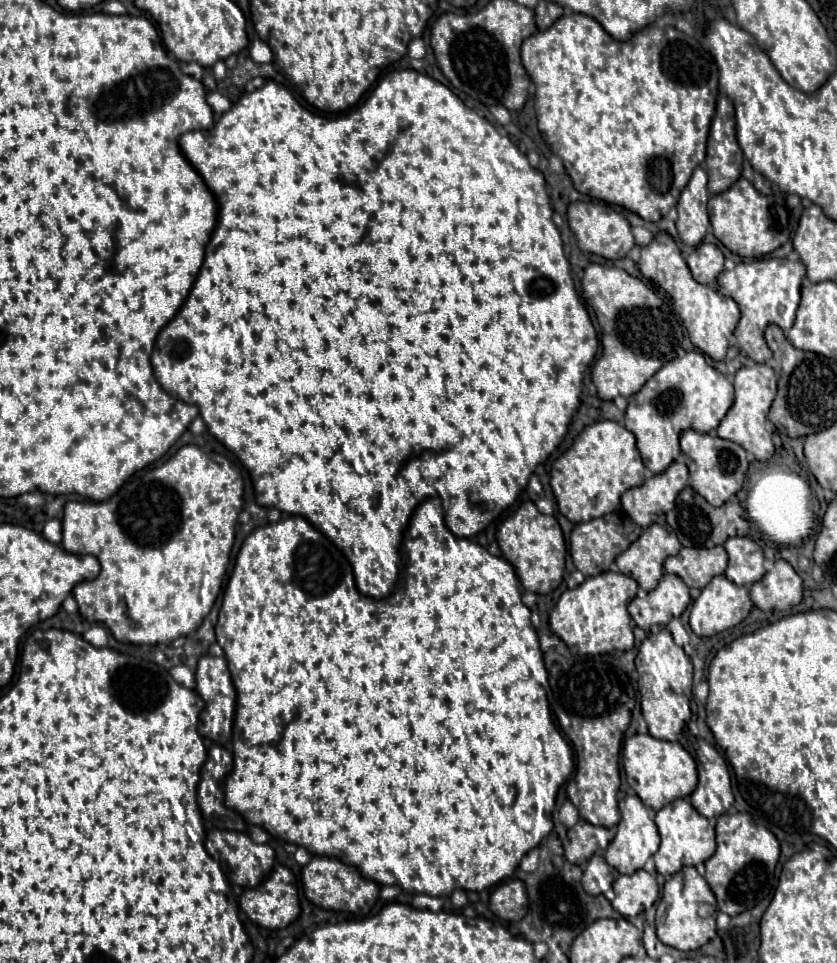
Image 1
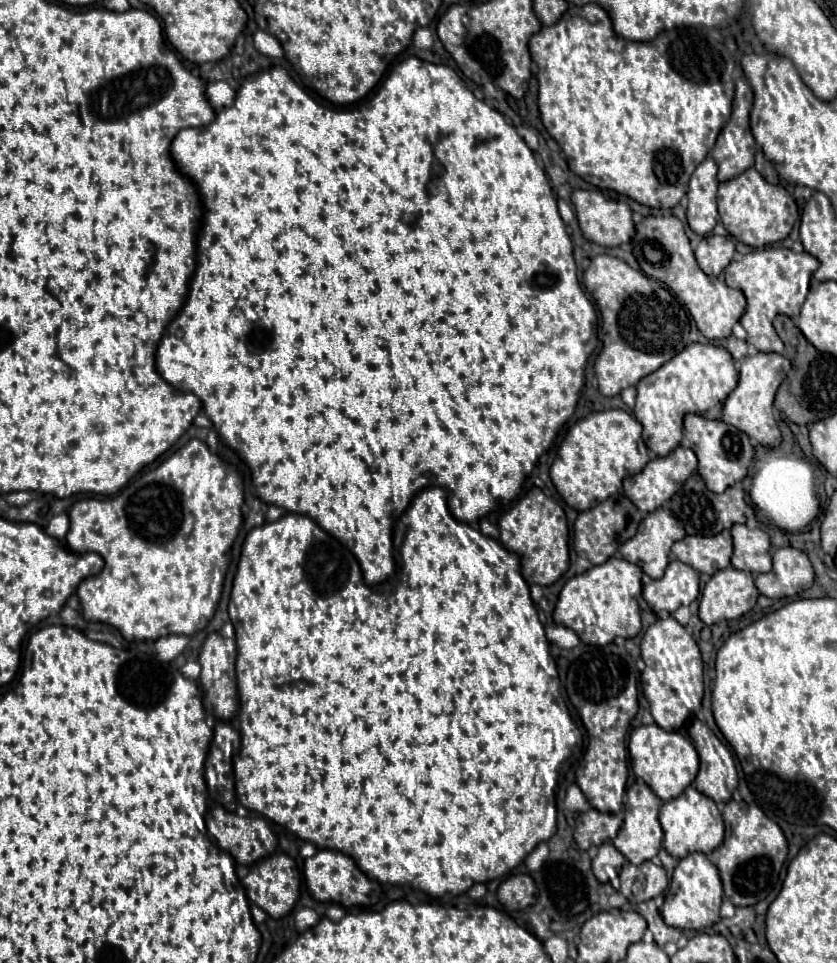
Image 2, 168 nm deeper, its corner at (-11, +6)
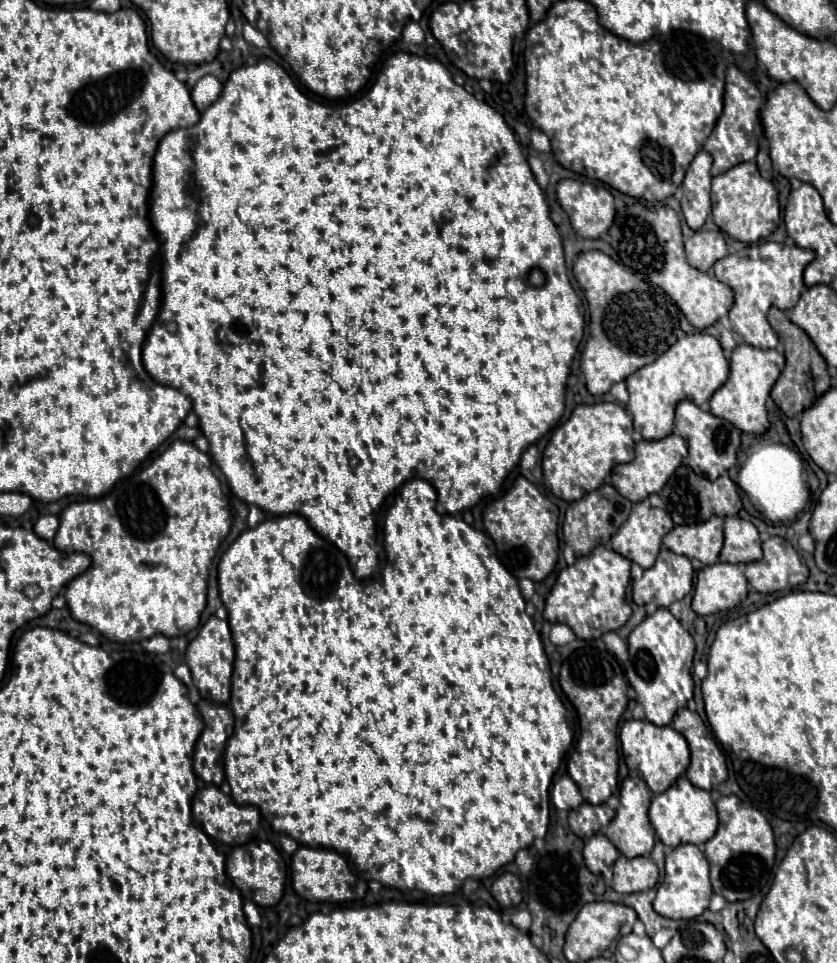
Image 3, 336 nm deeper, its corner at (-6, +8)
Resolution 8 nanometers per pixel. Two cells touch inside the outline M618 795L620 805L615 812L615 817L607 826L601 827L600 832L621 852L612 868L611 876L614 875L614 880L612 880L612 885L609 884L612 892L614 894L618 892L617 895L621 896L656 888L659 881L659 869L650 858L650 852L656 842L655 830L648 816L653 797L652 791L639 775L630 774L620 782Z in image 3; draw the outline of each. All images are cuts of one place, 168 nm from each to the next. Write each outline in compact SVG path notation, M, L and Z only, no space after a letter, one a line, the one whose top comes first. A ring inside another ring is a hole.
M630 774L626 779L620 782L618 795L620 805L618 806L615 817L607 824L601 827L601 833L606 836L621 855L626 858L635 858L638 856L650 857L650 852L656 842L655 830L650 823L648 811L652 801L653 793L647 787L645 780L639 775Z
M620 855L614 862L611 876L614 875L609 887L618 896L645 892L657 887L659 881L658 866L650 857L638 856L626 858Z

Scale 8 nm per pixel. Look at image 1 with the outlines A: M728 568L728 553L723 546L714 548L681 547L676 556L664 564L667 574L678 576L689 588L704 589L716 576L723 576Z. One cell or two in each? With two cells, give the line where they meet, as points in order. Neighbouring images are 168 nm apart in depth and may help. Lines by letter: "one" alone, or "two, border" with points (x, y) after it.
A: one

